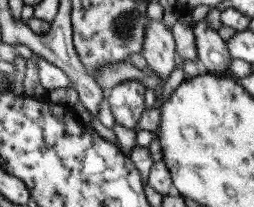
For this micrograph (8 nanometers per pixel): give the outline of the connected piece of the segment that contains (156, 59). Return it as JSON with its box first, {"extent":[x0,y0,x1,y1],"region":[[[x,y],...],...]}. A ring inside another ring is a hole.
{"extent":[140,18,175,82],"region":[[[149,18],[145,26],[140,54],[145,64],[154,74],[157,74],[161,82],[165,82],[174,69],[174,51],[175,44],[170,30],[161,20]]]}

